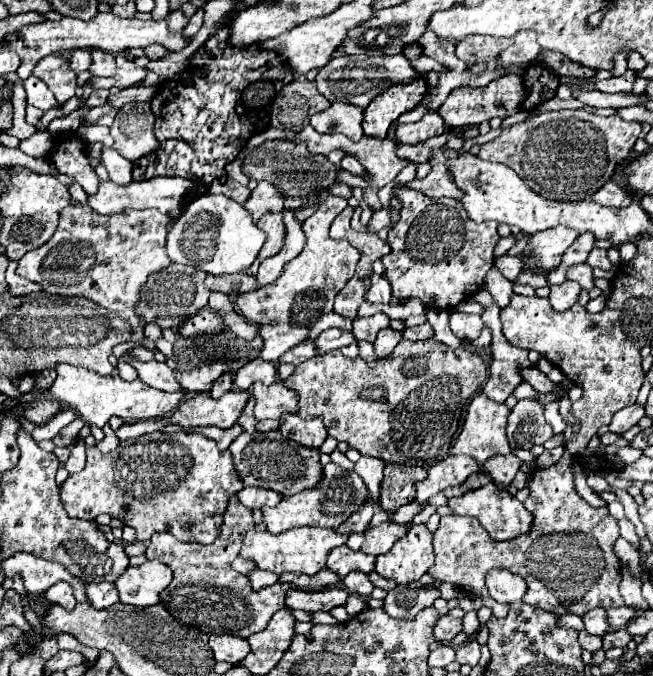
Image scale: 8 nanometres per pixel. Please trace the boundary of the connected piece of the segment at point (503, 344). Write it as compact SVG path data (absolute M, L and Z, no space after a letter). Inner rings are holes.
M481 288L481 290L475 294L475 300L477 300L481 306L485 306L485 312L483 312L481 318L483 318L483 324L491 330L491 336L493 336L493 342L491 342L489 378L487 378L487 384L483 386L483 392L485 392L491 400L495 400L495 402L505 402L505 400L513 394L513 390L523 382L521 370L527 368L527 366L531 366L531 362L529 362L529 358L527 358L527 350L521 350L521 348L517 348L517 346L513 346L513 344L509 344L509 342L505 340L505 336L503 336L503 332L501 332L499 308L497 308L493 296L491 296L485 288Z

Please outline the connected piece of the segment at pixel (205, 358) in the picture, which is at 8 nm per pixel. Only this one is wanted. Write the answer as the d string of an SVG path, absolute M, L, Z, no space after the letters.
M231 330L215 332L215 334L195 334L195 336L181 336L177 334L177 340L173 344L173 356L165 360L165 364L175 372L177 382L187 388L187 392L209 392L211 380L219 378L223 372L235 372L247 364L249 360L259 356L259 348L263 348L261 336L257 336L253 342L245 342Z

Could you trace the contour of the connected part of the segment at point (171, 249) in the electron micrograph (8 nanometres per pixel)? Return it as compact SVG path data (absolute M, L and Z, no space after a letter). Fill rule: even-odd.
M203 194L183 206L181 216L169 226L165 246L167 256L175 264L185 262L207 274L221 276L247 270L259 256L265 238L265 232L257 228L257 224L251 220L251 214L241 204L225 194Z

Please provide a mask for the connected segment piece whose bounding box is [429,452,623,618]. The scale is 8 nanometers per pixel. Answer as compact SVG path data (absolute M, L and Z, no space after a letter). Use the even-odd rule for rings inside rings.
M563 454L561 460L545 470L535 470L531 476L529 484L529 498L523 502L531 512L533 512L533 530L525 536L517 536L507 542L495 542L491 536L483 530L483 526L469 516L445 516L441 518L439 530L435 532L433 546L435 546L435 566L429 570L429 574L437 580L451 582L457 588L461 588L467 594L479 594L483 604L493 610L493 616L503 618L505 616L505 606L497 604L491 600L491 596L485 585L485 574L491 568L507 568L521 578L525 578L529 592L525 594L525 602L529 606L541 608L551 614L585 614L587 610L593 608L615 608L623 606L623 598L619 594L619 582L621 582L621 564L619 558L613 552L613 544L619 538L619 526L617 520L609 514L609 510L603 508L593 508L589 506L575 490L573 486L573 474L571 474L571 454Z

